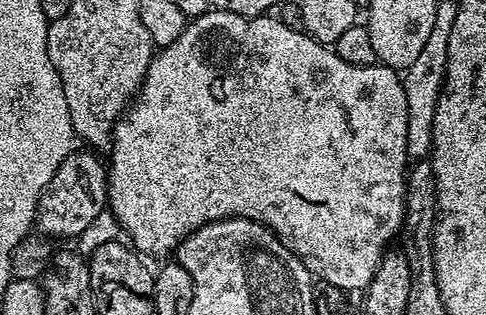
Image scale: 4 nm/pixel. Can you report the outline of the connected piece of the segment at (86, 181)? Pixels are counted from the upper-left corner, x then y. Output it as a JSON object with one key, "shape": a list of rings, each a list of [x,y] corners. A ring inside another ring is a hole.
{"shape":[[[76,149],[58,166],[53,175],[53,181],[49,183],[38,201],[38,213],[36,215],[36,228],[40,234],[51,239],[57,237],[75,237],[85,232],[98,217],[101,209],[97,200],[104,202],[107,196],[107,173],[106,166],[101,163],[102,159],[89,149]]]}

